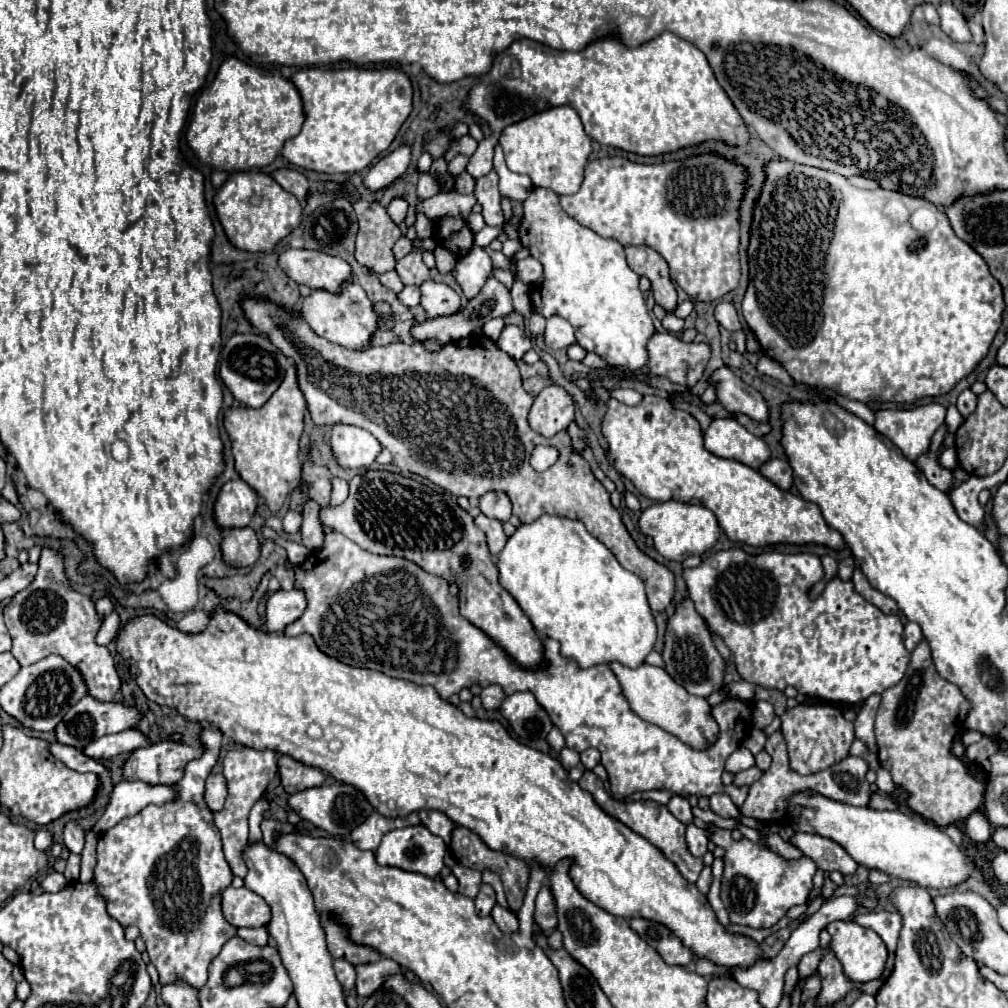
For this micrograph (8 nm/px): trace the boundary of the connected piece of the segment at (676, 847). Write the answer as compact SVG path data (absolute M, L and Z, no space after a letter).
M586 770L584 776L578 780L578 784L580 784L582 790L586 790L586 792L590 792L590 794L594 796L596 804L598 804L606 814L610 814L612 818L620 820L620 822L626 824L630 830L634 830L636 834L640 834L642 838L646 838L650 844L654 844L670 862L676 864L678 872L680 872L688 882L696 884L698 874L700 874L700 870L704 868L704 862L702 862L702 858L696 858L696 856L690 854L690 850L688 850L688 846L686 846L686 838L684 838L686 826L684 826L680 820L676 820L676 818L668 812L666 806L662 806L662 804L658 804L658 802L652 802L652 800L638 800L638 802L630 802L630 804L618 802L618 800L614 800L614 798L604 790L602 780L600 780L592 770Z

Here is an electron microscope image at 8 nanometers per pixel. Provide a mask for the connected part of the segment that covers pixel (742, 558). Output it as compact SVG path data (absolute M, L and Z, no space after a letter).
M732 548L732 550L722 550L722 552L716 552L716 554L708 556L696 568L684 568L682 576L686 580L688 594L690 594L690 600L694 602L694 606L696 606L696 612L704 618L706 626L710 628L710 632L720 636L724 640L724 644L732 650L736 670L738 670L738 674L746 682L760 684L764 688L776 688L776 690L784 690L786 686L794 686L800 694L806 694L806 696L820 696L820 698L830 700L830 702L842 702L842 704L852 704L854 706L858 702L864 702L872 694L882 694L886 688L898 684L902 680L902 676L906 674L910 652L904 648L904 642L902 642L902 628L904 626L902 626L902 622L900 622L900 618L896 614L880 612L876 606L872 606L860 594L854 592L852 582L842 582L840 578L834 578L830 584L826 584L826 588L822 590L822 594L818 598L814 598L814 600L810 598L810 594L808 594L810 588L824 578L822 562L814 554L778 554L778 552L766 552L766 554L750 556L744 550L740 550L740 548Z

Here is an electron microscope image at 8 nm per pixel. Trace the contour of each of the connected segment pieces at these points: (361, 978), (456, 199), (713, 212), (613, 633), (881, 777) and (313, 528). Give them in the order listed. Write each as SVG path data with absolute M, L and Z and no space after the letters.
M382 958L380 962L374 964L356 966L356 972L358 972L356 992L360 996L372 996L384 984L384 978L390 978L392 974L402 974L402 968L398 962L390 958Z
M450 190L450 192L438 192L436 196L418 202L416 210L424 212L434 222L436 218L458 218L458 216L466 220L476 202L473 193L464 195Z
M714 154L664 164L636 164L624 158L596 158L586 164L580 190L572 196L560 196L560 204L574 220L604 238L614 238L622 246L652 246L668 262L672 280L692 300L714 302L734 290L740 280L738 202L744 190L742 182L744 170Z
M542 514L530 524L520 524L498 554L496 568L500 572L500 584L514 596L536 632L542 638L558 640L562 656L574 658L580 668L608 664L614 660L628 668L638 668L656 642L656 624L642 580L624 570L614 554L600 540L588 534L582 522Z
M878 768L876 770L876 774L878 774L878 780L876 780L876 786L878 786L878 790L880 792L892 792L894 790L894 782L892 782L892 776L890 776L890 772L888 770L884 770L884 768Z
M308 500L304 504L304 510L302 510L302 516L304 516L304 520L302 520L302 544L312 552L324 548L324 536L326 536L324 526L318 520L318 512L320 512L320 506L316 500Z

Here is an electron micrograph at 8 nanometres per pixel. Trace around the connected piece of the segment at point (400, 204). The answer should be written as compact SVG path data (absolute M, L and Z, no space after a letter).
M392 198L390 206L388 206L388 214L396 224L400 224L404 220L406 210L408 210L408 202L404 198Z

